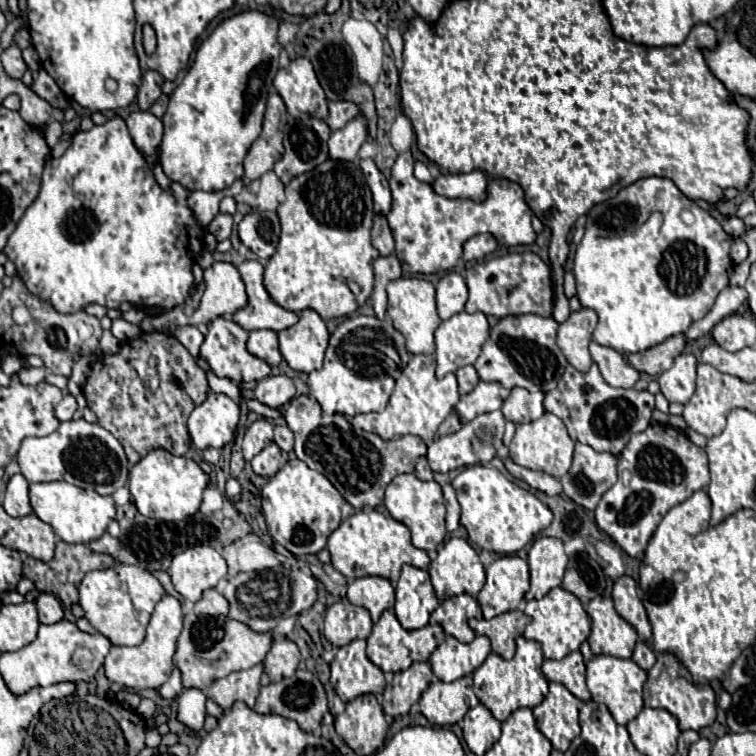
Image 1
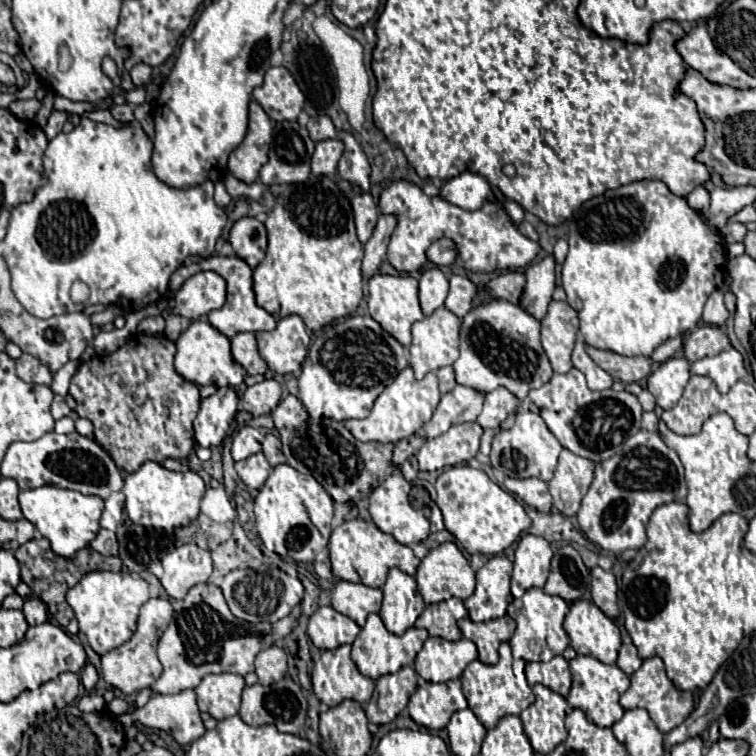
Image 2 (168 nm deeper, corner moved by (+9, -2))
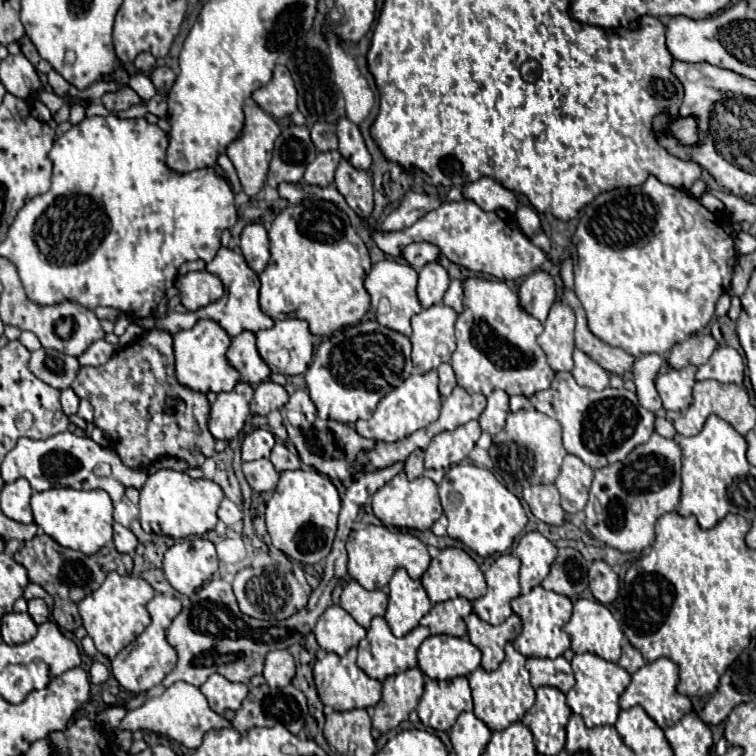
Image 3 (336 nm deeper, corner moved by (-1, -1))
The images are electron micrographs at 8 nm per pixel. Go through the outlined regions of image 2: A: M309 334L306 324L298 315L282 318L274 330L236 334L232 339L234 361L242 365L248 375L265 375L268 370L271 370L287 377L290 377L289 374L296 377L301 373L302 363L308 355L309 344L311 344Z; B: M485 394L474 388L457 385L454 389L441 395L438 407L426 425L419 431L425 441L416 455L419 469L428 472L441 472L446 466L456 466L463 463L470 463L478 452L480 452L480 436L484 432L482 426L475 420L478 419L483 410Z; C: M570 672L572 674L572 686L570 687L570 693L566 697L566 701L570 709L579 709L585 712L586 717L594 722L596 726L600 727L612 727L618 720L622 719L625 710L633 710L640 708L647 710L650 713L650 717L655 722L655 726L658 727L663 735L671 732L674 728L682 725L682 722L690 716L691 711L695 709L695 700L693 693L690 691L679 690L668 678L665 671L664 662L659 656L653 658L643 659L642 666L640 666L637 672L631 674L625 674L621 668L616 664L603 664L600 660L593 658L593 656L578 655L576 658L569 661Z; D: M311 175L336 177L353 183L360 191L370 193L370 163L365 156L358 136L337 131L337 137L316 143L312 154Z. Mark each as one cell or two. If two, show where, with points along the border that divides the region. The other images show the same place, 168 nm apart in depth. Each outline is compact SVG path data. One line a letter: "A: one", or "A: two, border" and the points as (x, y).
A: two, border (255, 333), (258, 352), (269, 369)
B: two, border (475, 421), (453, 424), (443, 433), (425, 439)
C: two, border (630, 677), (629, 685), (619, 697), (619, 703), (625, 709)
D: two, border (337, 136), (342, 143), (341, 156), (337, 161), (337, 176)

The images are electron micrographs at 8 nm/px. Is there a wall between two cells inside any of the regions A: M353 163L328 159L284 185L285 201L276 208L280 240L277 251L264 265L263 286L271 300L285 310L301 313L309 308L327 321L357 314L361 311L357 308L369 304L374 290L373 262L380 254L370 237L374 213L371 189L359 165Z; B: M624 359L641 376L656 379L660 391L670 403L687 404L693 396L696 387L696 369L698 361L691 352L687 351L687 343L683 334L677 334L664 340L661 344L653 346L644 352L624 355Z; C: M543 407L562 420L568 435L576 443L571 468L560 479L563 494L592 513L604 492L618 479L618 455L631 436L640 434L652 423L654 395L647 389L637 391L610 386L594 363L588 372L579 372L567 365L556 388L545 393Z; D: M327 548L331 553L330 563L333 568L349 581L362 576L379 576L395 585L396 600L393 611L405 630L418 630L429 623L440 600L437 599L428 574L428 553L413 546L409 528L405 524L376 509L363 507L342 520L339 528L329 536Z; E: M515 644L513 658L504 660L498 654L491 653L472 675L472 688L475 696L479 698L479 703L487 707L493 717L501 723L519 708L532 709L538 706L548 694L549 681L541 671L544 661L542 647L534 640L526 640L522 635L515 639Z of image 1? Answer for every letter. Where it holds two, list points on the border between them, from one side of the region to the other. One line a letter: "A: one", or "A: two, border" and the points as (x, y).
A: one
B: two, border (686, 350), (669, 367), (654, 378)
C: two, border (575, 442), (586, 443), (597, 451), (608, 451), (617, 456)
D: two, border (427, 570), (406, 563), (400, 569), (395, 585)
E: one

